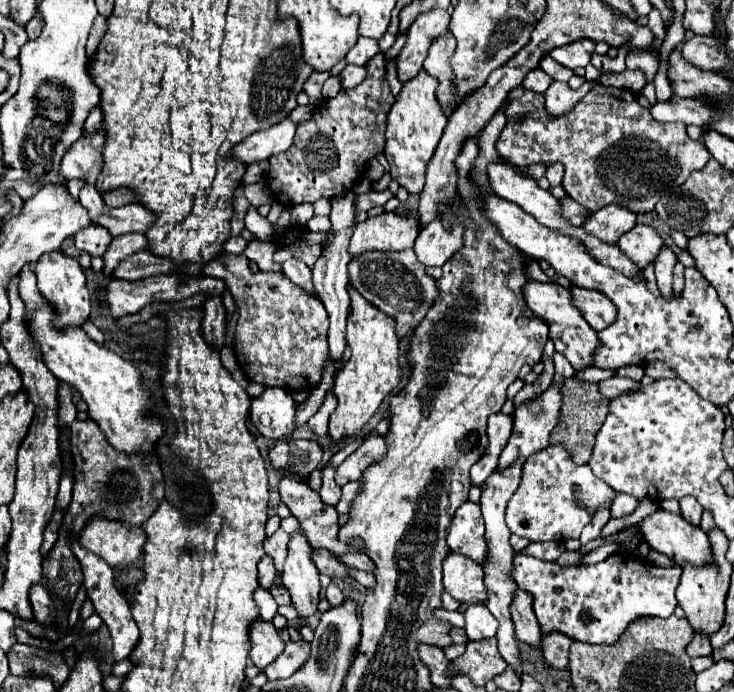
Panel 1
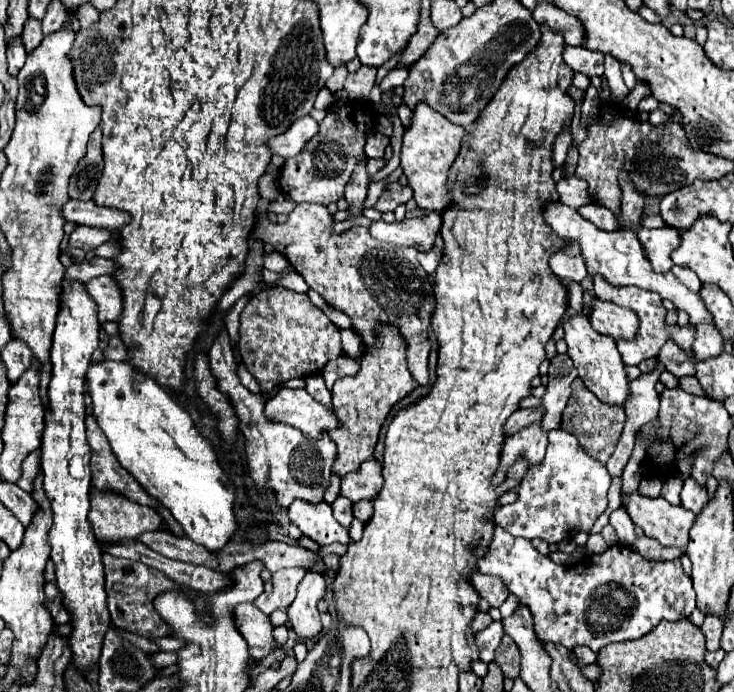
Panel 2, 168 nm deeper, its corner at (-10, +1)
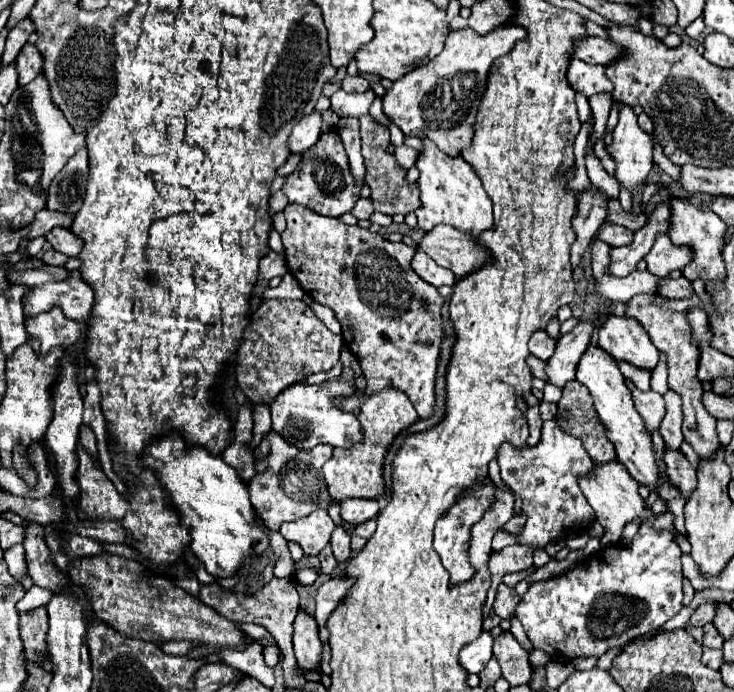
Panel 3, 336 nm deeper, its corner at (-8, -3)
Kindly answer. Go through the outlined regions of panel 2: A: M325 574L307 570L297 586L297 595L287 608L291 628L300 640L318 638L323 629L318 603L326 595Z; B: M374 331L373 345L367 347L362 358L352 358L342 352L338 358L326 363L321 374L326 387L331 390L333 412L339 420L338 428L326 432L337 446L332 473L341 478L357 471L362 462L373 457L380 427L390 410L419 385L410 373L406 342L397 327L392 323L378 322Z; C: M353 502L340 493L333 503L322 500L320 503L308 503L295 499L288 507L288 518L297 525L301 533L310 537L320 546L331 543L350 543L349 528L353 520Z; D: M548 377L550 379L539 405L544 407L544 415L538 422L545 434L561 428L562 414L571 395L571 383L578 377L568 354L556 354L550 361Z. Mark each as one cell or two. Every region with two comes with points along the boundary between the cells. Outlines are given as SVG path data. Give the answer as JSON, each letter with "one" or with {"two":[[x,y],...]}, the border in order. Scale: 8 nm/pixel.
{"A":"one","B":{"two":[[359,359],[357,371],[354,374],[342,376],[331,387],[331,390]]},"C":{"two":[[331,504],[333,517],[348,530]]},"D":"one"}

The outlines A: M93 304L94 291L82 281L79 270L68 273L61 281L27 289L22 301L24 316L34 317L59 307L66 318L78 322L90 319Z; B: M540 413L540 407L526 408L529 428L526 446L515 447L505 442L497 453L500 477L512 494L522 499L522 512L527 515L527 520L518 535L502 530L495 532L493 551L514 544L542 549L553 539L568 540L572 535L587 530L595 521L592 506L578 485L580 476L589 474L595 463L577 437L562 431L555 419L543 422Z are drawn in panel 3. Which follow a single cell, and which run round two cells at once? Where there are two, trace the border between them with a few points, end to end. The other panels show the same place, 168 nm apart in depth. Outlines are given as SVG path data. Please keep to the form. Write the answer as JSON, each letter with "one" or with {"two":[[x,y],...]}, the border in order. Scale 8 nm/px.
{"A":"one","B":{"two":[[543,422],[537,442],[533,445],[526,444]]}}

